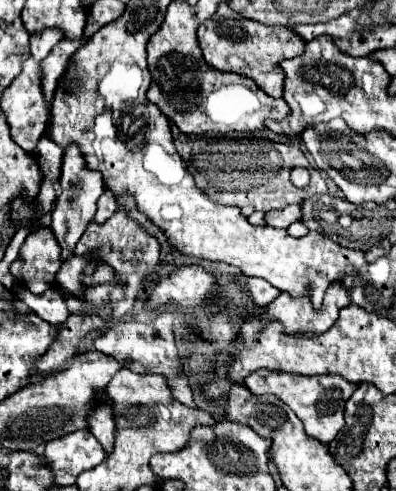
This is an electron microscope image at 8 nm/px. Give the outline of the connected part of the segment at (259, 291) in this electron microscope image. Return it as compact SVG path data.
M246 278L246 288L244 290L250 294L254 304L262 306L262 308L266 304L270 304L281 293L276 287L262 278Z

